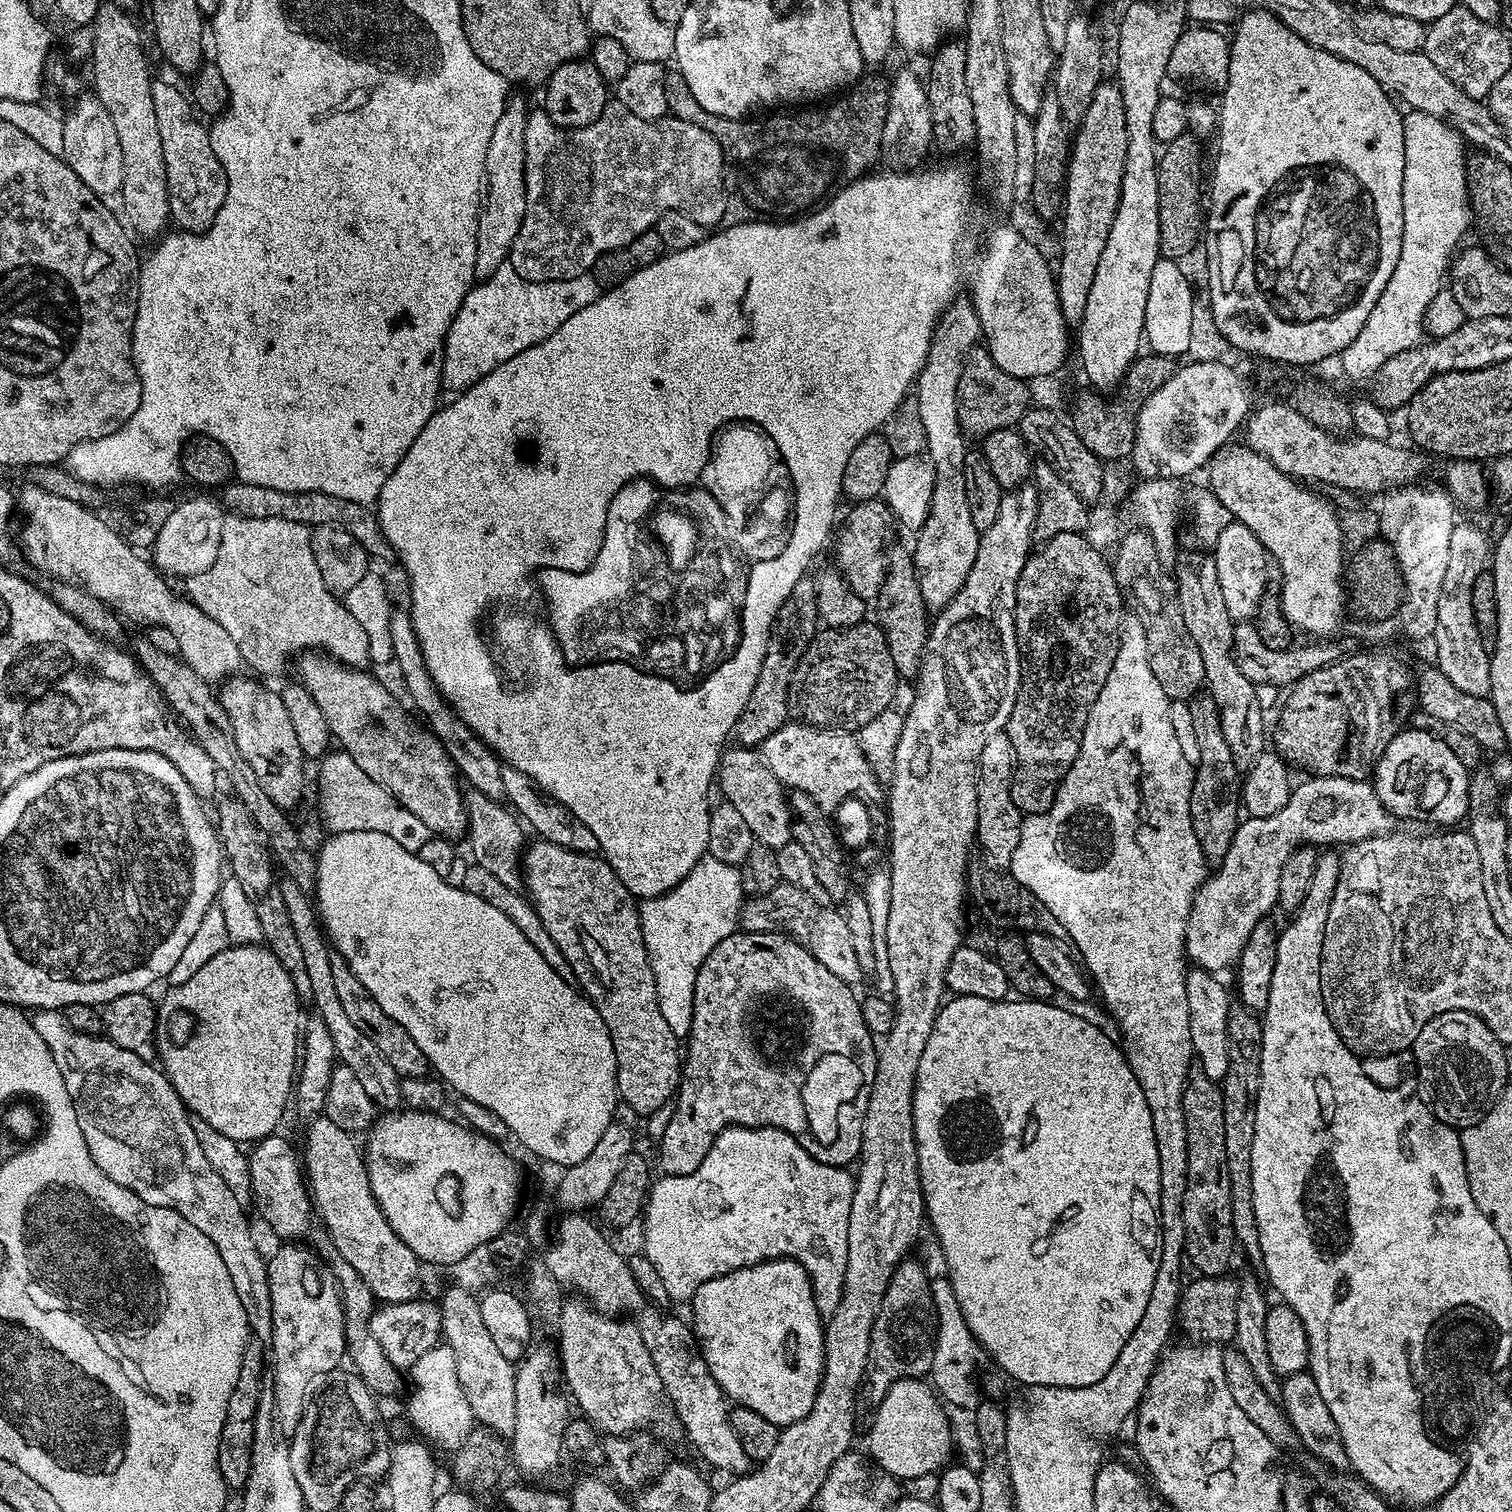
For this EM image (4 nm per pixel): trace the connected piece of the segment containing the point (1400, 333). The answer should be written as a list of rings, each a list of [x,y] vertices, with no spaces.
[[[1411,110],[1405,111],[1402,116],[1402,250],[1398,254],[1398,266],[1394,266],[1394,274],[1390,274],[1390,282],[1386,282],[1386,290],[1382,290],[1382,294],[1378,298],[1378,302],[1374,302],[1374,310],[1370,310],[1370,314],[1366,318],[1366,326],[1362,326],[1362,330],[1358,334],[1358,338],[1354,338],[1354,342],[1350,342],[1350,346],[1346,346],[1343,352],[1339,353],[1338,364],[1342,368],[1348,364],[1348,370],[1343,375],[1349,381],[1364,380],[1375,377],[1381,366],[1396,354],[1402,354],[1411,348],[1417,347],[1421,343],[1422,337],[1425,335],[1424,315],[1426,314],[1426,306],[1430,306],[1430,302],[1434,298],[1434,294],[1438,294],[1442,290],[1443,282],[1446,280],[1446,273],[1450,268],[1450,261],[1453,259],[1454,253],[1461,247],[1460,239],[1468,232],[1468,223],[1473,223],[1474,217],[1470,207],[1470,197],[1468,195],[1468,168],[1466,160],[1464,164],[1464,148],[1465,141],[1455,128],[1444,123],[1443,120],[1434,118],[1434,114],[1422,114]]]

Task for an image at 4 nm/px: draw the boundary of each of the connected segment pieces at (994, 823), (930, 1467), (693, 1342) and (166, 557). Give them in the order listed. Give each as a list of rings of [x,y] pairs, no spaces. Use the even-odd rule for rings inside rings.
[[[1007,731],[994,734],[982,749],[977,762],[978,822],[976,823],[976,840],[978,848],[985,852],[987,863],[991,867],[1004,870],[1018,850],[1022,814],[1012,801],[1012,771],[1016,768],[1016,755]]]
[[[917,1378],[899,1380],[890,1386],[886,1398],[882,1398],[882,1406],[878,1406],[870,1421],[872,1433],[868,1436],[868,1448],[872,1451],[871,1459],[889,1476],[901,1482],[916,1480],[931,1472],[939,1473],[953,1459],[952,1428],[944,1413],[945,1405],[938,1399],[937,1393],[924,1383],[923,1379]]]
[[[648,1308],[638,1317],[640,1336],[646,1342],[646,1350],[650,1350],[654,1366],[658,1370],[658,1378],[664,1387],[664,1396],[672,1403],[684,1432],[696,1452],[708,1464],[713,1464],[722,1471],[744,1474],[749,1471],[750,1461],[746,1450],[742,1450],[742,1442],[732,1428],[730,1408],[718,1382],[710,1374],[700,1353],[700,1345],[695,1331],[687,1323],[683,1324],[676,1316],[659,1316],[654,1309]]]
[[[200,495],[204,496],[184,500],[173,507],[170,518],[166,518],[166,526],[162,526],[162,534],[158,534],[156,543],[150,549],[151,555],[156,555],[155,567],[169,577],[193,576],[206,570],[214,562],[214,558],[218,558],[218,546],[222,542],[222,522],[226,512],[217,501],[216,505],[208,497],[211,495]]]

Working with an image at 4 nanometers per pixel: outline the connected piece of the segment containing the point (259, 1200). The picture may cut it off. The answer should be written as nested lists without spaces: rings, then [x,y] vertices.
[[[273,1134],[265,1140],[255,1141],[253,1152],[247,1153],[248,1169],[252,1179],[252,1204],[260,1216],[272,1227],[272,1232],[284,1242],[296,1242],[312,1228],[314,1205],[310,1189],[302,1171],[302,1160],[292,1149],[292,1144],[281,1134]]]

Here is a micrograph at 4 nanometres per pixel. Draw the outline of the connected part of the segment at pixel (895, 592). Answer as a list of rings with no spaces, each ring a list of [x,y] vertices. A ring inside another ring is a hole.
[[[896,548],[887,553],[888,574],[882,582],[882,590],[874,601],[874,616],[890,646],[890,658],[894,658],[897,677],[901,681],[915,681],[919,674],[920,660],[928,645],[930,609],[925,606],[920,583],[916,577],[916,565],[911,551]]]

